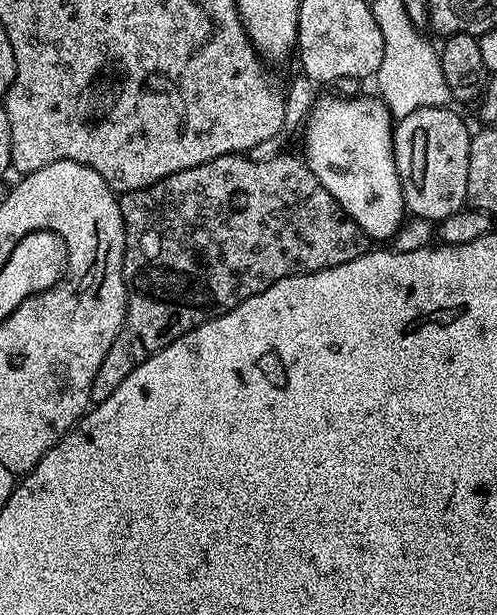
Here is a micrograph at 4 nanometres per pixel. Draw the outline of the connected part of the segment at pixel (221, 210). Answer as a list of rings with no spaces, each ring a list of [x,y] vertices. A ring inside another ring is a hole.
[[[247,154],[213,158],[213,162],[205,162],[201,166],[193,166],[189,170],[181,170],[177,174],[169,174],[153,186],[125,192],[118,197],[119,209],[123,215],[123,229],[125,230],[123,281],[127,287],[127,313],[117,338],[113,338],[113,346],[109,346],[109,354],[105,354],[96,376],[93,377],[92,405],[105,402],[105,398],[109,398],[109,394],[113,394],[113,390],[117,386],[121,386],[121,382],[125,382],[125,378],[129,378],[129,374],[133,374],[133,370],[137,370],[137,366],[141,366],[141,362],[145,362],[149,358],[153,358],[153,354],[165,350],[165,346],[169,346],[169,342],[189,334],[189,330],[217,318],[221,314],[231,312],[241,302],[269,290],[269,286],[273,286],[273,282],[286,276],[304,276],[307,272],[320,272],[326,268],[341,266],[341,262],[353,262],[353,258],[364,256],[369,251],[369,238],[361,230],[361,226],[357,226],[357,222],[353,222],[353,218],[349,214],[345,214],[343,207],[335,201],[333,194],[329,194],[329,190],[325,190],[325,186],[321,186],[321,182],[307,165],[306,159],[299,157],[298,160],[295,156],[271,156],[268,160],[250,160],[251,158]]]

